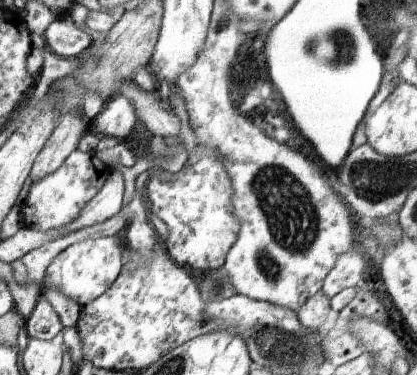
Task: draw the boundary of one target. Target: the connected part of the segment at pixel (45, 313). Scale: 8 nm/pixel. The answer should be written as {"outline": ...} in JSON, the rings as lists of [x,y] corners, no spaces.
{"outline":[[[43,292],[37,299],[37,304],[31,312],[30,317],[25,320],[25,330],[29,338],[50,341],[64,328],[59,320],[57,312],[48,303]]]}

